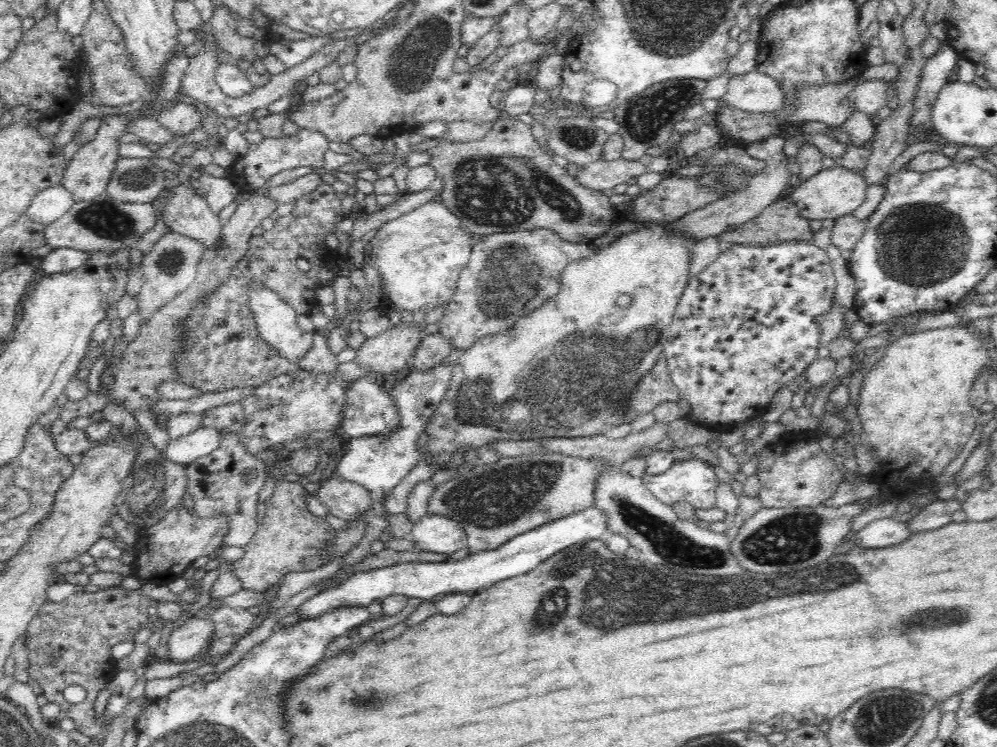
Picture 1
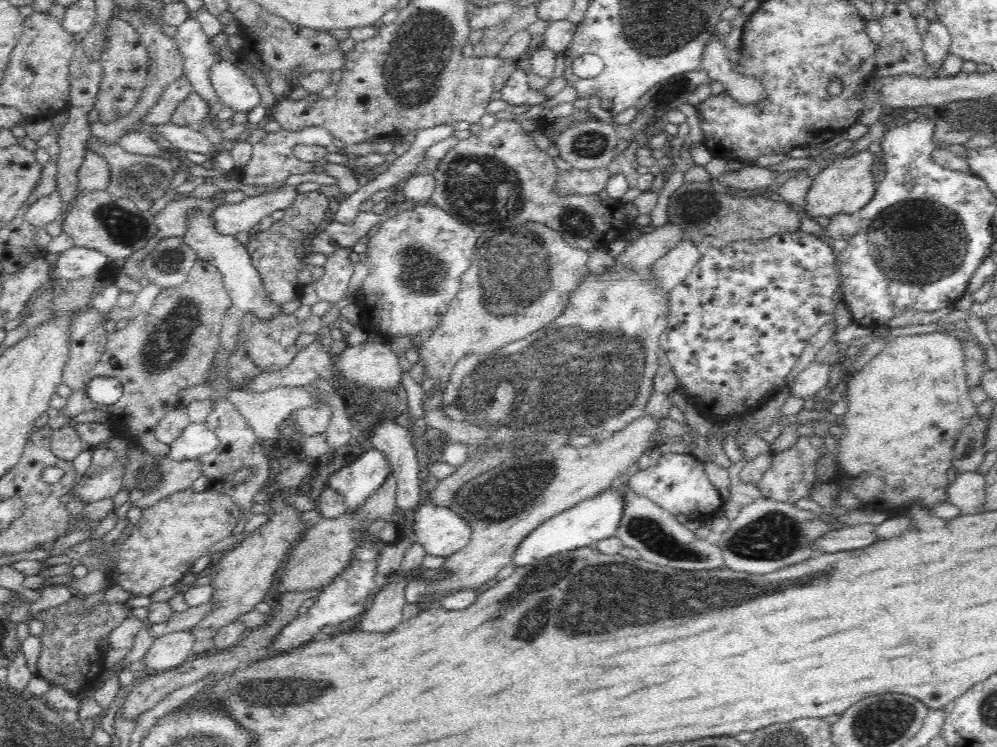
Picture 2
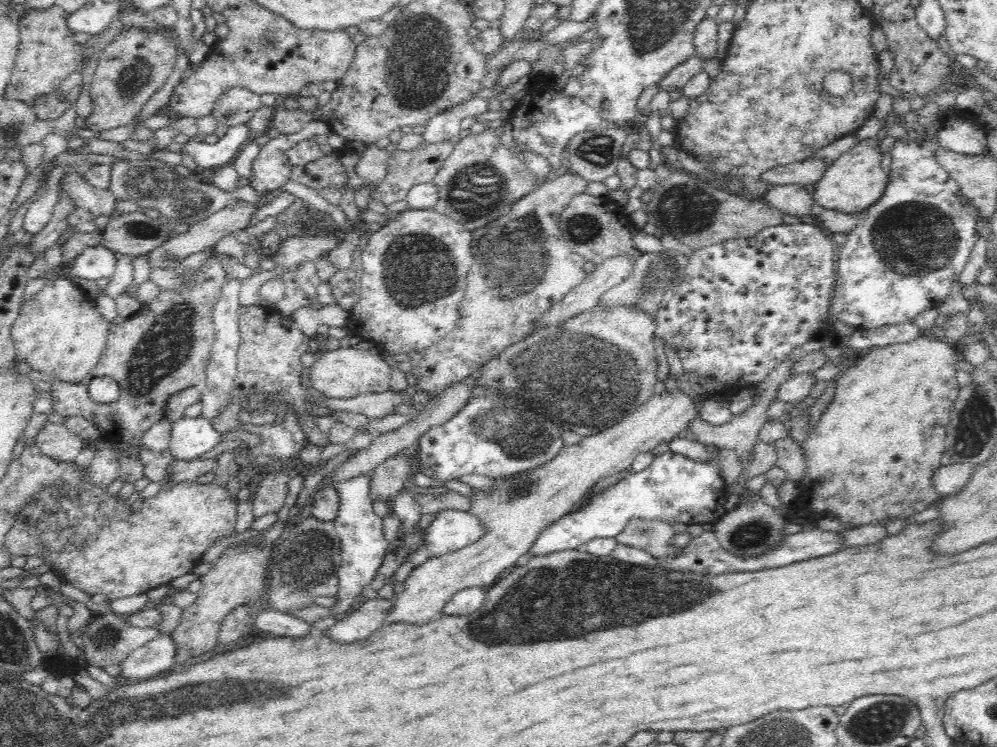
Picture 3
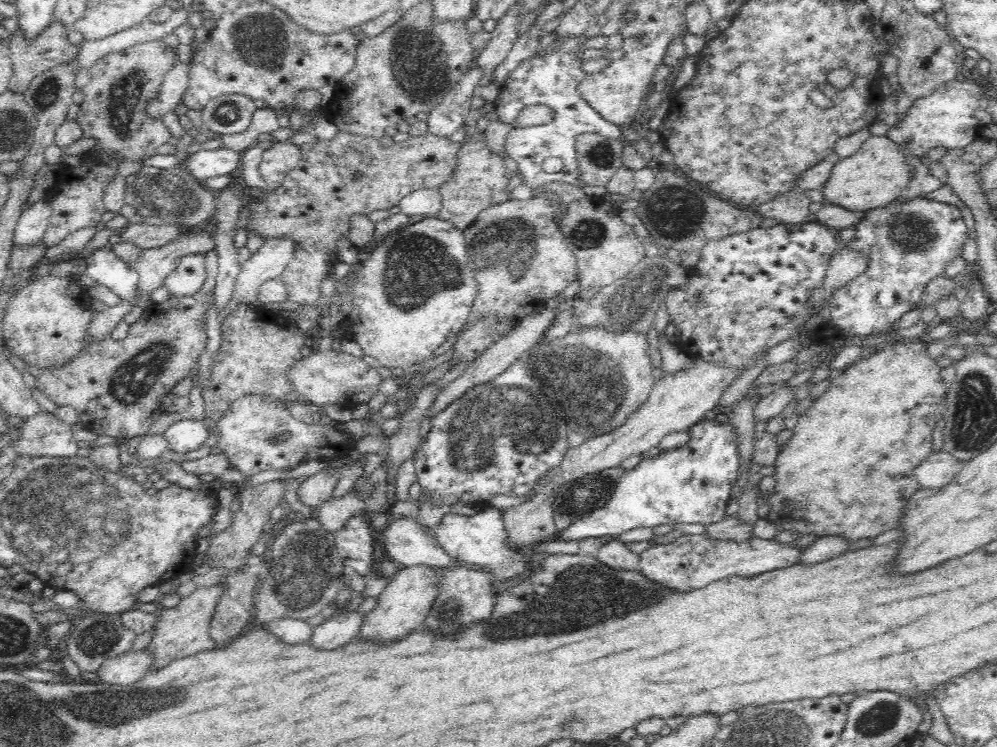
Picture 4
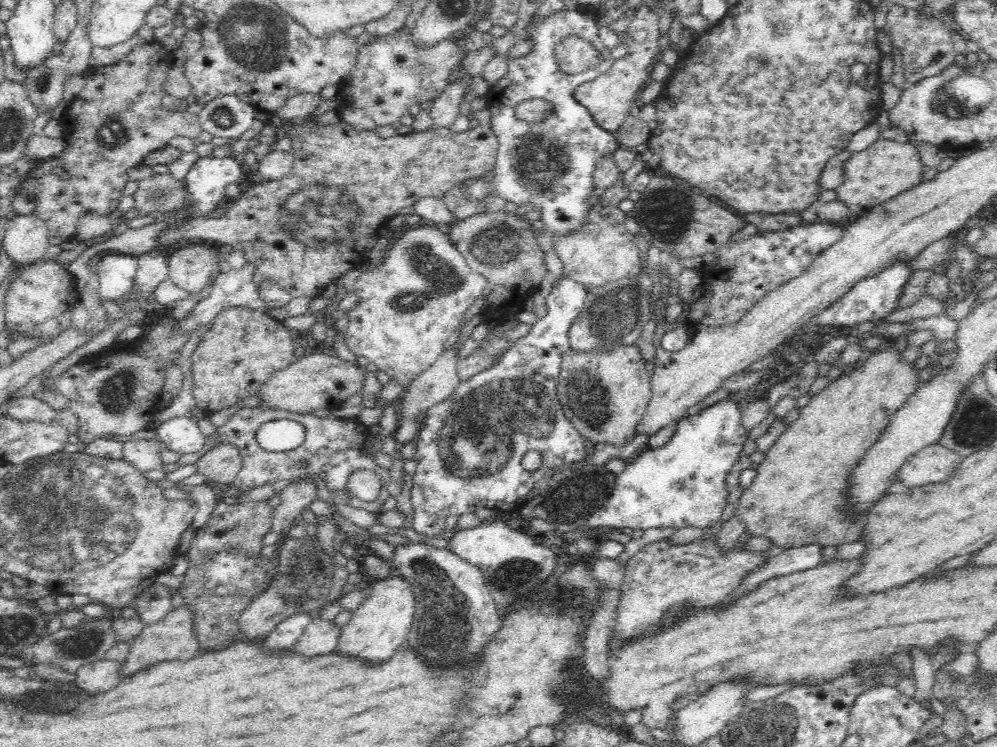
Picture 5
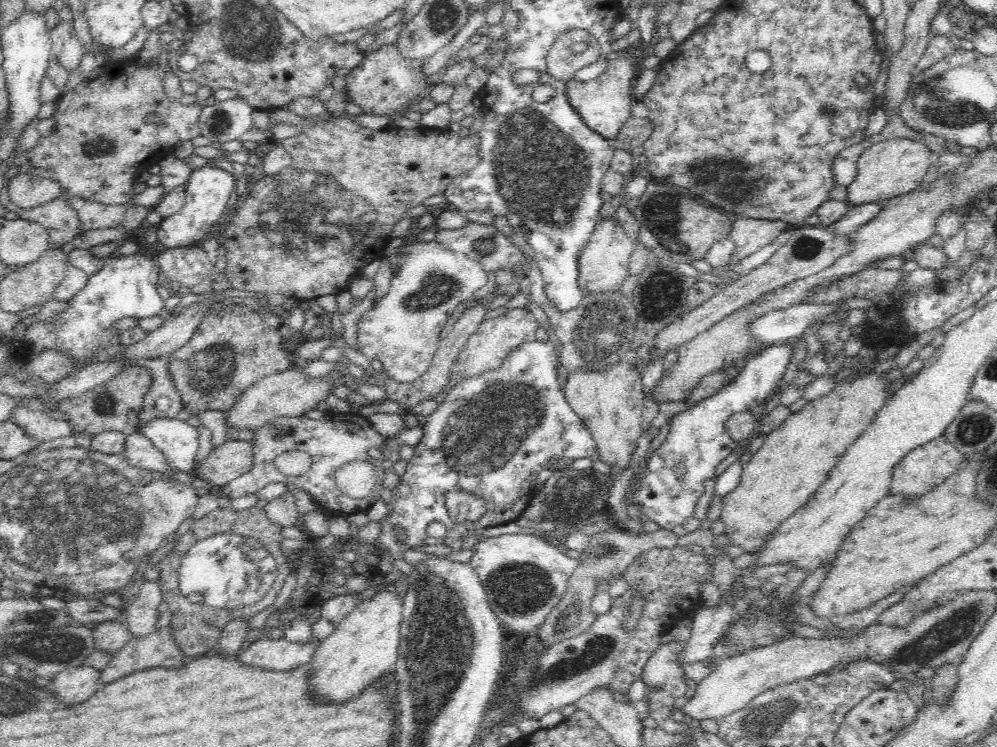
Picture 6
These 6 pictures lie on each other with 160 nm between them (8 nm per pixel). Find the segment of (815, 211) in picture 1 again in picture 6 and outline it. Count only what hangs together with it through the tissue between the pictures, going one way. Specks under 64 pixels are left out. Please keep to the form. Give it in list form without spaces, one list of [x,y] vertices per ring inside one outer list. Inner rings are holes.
[[[893,138],[870,145],[858,158],[856,180],[847,186],[847,199],[850,205],[863,205],[869,202],[884,202],[902,194],[912,193],[922,184],[924,176],[932,165],[934,153],[924,140]]]

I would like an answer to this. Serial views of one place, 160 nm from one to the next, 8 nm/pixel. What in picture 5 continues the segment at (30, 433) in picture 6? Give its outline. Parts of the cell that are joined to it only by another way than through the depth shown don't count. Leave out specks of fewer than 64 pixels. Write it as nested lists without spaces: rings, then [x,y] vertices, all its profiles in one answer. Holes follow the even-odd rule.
[[[24,396],[10,397],[7,405],[6,416],[16,420],[48,424],[58,419],[56,410],[42,399]]]

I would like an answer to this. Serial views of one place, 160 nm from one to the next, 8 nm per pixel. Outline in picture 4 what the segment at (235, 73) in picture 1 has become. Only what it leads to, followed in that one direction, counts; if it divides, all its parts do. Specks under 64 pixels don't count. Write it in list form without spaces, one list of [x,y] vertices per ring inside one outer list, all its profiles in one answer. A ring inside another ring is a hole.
[[[222,94],[201,111],[201,125],[221,135],[238,134],[250,128],[256,110],[254,100],[248,96]]]

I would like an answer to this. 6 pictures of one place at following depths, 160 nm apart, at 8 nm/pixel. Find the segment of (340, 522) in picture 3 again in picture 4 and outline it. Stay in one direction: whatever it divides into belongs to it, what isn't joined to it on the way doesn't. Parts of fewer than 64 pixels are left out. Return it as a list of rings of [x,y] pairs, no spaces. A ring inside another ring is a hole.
[[[366,511],[350,518],[344,528],[334,534],[336,552],[346,566],[352,566],[355,572],[369,578],[372,575],[374,537]]]

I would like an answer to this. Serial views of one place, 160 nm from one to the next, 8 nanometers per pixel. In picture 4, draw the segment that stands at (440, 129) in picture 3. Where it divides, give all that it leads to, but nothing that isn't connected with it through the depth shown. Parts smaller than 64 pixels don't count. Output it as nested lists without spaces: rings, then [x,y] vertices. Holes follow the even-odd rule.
[[[472,66],[460,76],[455,87],[444,96],[440,105],[429,112],[427,121],[430,133],[450,137],[464,123],[471,110],[474,88],[478,86],[482,74],[484,68]]]

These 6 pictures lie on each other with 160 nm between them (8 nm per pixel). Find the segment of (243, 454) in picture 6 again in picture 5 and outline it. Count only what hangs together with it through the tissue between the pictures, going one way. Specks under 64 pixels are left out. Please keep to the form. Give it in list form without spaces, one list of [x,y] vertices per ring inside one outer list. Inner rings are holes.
[[[219,444],[196,462],[196,473],[205,476],[216,487],[223,487],[237,477],[242,467],[240,450],[231,444]]]

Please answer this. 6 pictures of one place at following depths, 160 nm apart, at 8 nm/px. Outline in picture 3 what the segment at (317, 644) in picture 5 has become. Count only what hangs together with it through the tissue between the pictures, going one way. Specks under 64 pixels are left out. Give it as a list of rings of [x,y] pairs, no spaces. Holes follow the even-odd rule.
[[[368,599],[346,618],[319,631],[336,642],[356,642],[368,638],[375,630],[388,624],[387,616],[393,609],[393,599]]]

